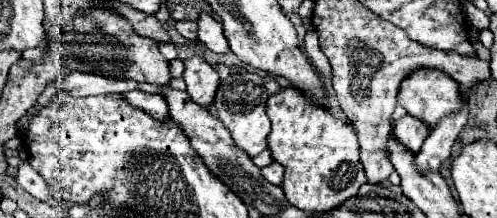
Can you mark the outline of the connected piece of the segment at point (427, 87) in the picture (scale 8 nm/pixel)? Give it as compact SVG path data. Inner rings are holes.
M418 70L402 82L398 104L404 106L410 116L422 120L432 130L436 128L438 120L442 120L444 116L452 112L458 112L464 106L464 98L462 98L462 90L456 84L456 80L452 80L448 74L438 72L438 70Z

